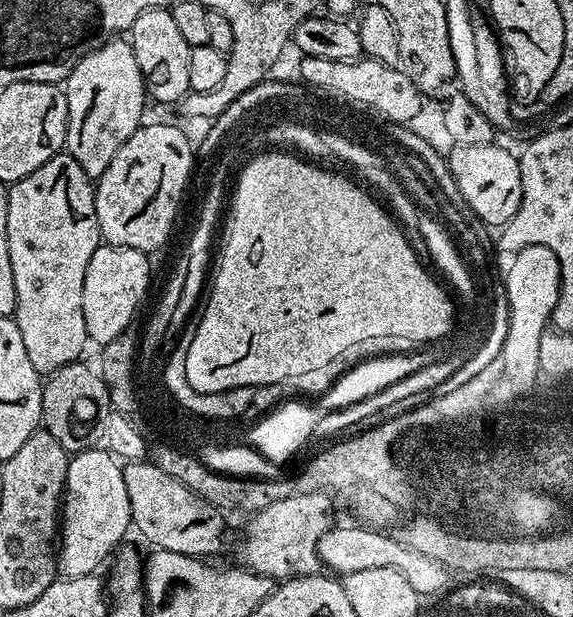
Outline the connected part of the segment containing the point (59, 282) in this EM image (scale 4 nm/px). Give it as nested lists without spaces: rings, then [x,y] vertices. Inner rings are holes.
[[[60,151],[50,158],[50,162],[38,166],[34,174],[26,174],[26,178],[17,180],[8,188],[6,234],[16,291],[14,319],[22,334],[26,354],[30,354],[30,362],[34,362],[34,370],[51,374],[60,367],[79,361],[84,356],[84,344],[89,343],[86,318],[82,318],[82,282],[86,278],[90,254],[94,254],[94,250],[102,243],[93,177],[88,176],[86,170],[82,170],[82,166],[78,166],[78,162],[74,162],[67,151]]]

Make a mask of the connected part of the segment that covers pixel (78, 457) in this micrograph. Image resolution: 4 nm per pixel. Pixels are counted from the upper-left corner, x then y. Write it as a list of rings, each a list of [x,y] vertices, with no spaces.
[[[100,446],[75,453],[68,461],[64,483],[62,519],[58,525],[57,573],[70,578],[93,575],[96,567],[113,555],[121,545],[120,539],[132,527],[130,494],[126,494],[121,461]]]

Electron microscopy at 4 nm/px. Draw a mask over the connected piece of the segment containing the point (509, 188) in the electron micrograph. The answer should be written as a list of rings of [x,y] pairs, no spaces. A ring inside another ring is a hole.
[[[499,142],[483,144],[482,146],[466,146],[465,144],[458,144],[455,145],[455,147],[453,147],[451,150],[453,152],[450,154],[447,153],[446,156],[448,162],[448,169],[450,170],[450,174],[453,175],[454,182],[457,183],[458,190],[461,191],[462,198],[464,199],[465,204],[467,204],[470,210],[472,210],[477,216],[477,218],[484,222],[486,225],[503,226],[508,224],[510,222],[510,218],[516,212],[516,207],[522,202],[522,174],[520,173],[520,161],[518,159],[517,153],[515,151],[513,153],[507,152],[507,150],[499,144]]]

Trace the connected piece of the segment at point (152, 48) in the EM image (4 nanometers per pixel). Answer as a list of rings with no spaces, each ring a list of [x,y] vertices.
[[[151,8],[138,14],[130,29],[130,43],[138,70],[142,70],[144,90],[160,104],[176,104],[190,92],[190,50],[191,46],[182,38],[171,11],[166,8]]]

